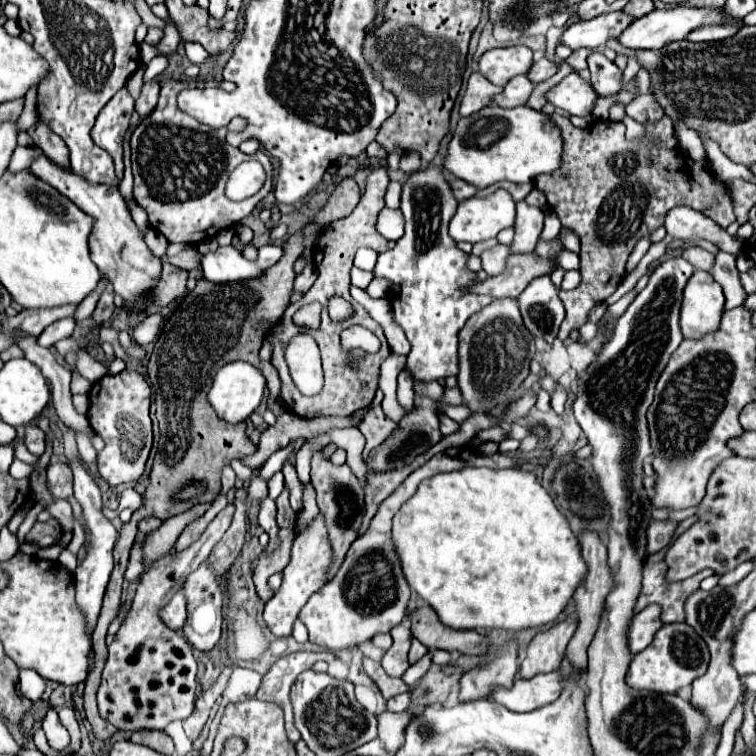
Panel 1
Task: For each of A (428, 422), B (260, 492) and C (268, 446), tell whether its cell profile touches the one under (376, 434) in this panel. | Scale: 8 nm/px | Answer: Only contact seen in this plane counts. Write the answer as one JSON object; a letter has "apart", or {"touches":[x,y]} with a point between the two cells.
{"A":{"touches":[382,441]},"B":"apart","C":{"touches":[363,416]}}

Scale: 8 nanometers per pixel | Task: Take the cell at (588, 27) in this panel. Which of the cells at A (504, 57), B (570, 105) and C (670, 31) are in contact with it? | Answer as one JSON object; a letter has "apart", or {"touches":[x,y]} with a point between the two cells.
{"A":"apart","B":"apart","C":{"touches":[625,28]}}

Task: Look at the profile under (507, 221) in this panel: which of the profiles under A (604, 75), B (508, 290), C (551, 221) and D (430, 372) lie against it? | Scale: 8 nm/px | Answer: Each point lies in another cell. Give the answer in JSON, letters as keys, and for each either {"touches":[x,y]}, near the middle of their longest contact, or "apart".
{"A":"apart","B":"apart","C":"apart","D":{"touches":[449,222]}}

